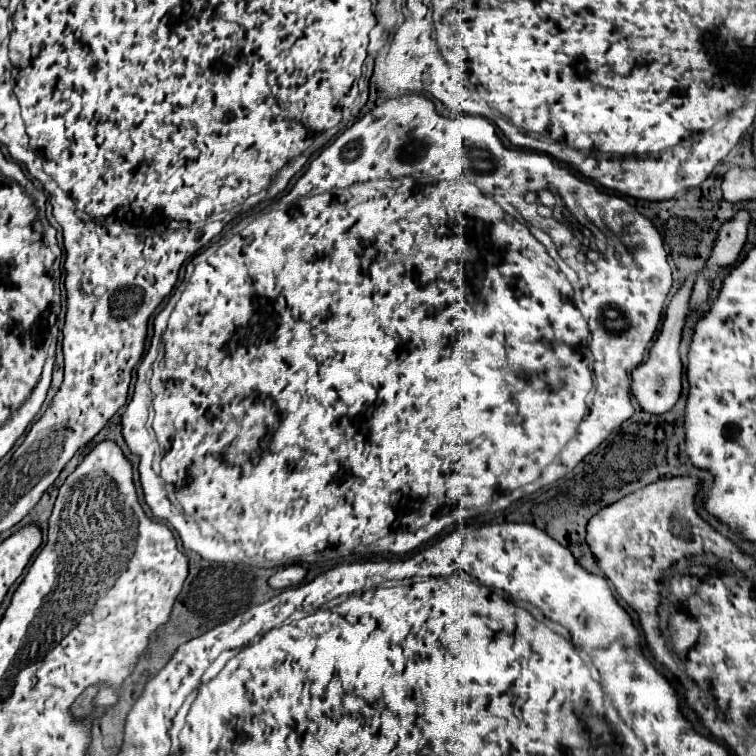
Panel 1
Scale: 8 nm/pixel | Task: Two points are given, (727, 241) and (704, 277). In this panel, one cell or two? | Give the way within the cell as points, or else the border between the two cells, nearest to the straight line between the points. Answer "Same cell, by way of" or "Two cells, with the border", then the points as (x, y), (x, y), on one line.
Same cell, by way of (714, 260)

